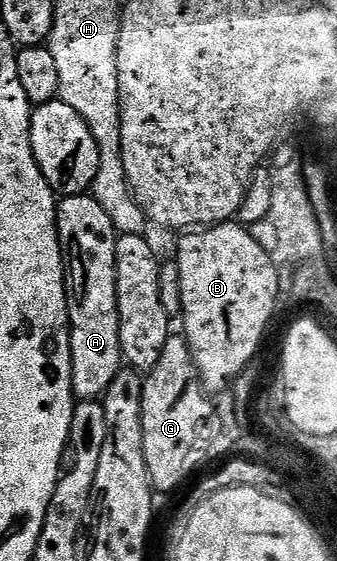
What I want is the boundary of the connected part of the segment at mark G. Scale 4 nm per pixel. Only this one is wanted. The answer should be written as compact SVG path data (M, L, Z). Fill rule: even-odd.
M170 336L162 348L162 356L158 356L158 364L147 371L142 392L142 452L146 456L148 481L157 495L168 494L183 484L184 477L189 473L185 467L186 456L198 446L200 434L202 438L202 431L213 414L213 399L202 385L200 375L196 373L188 341L183 336Z

